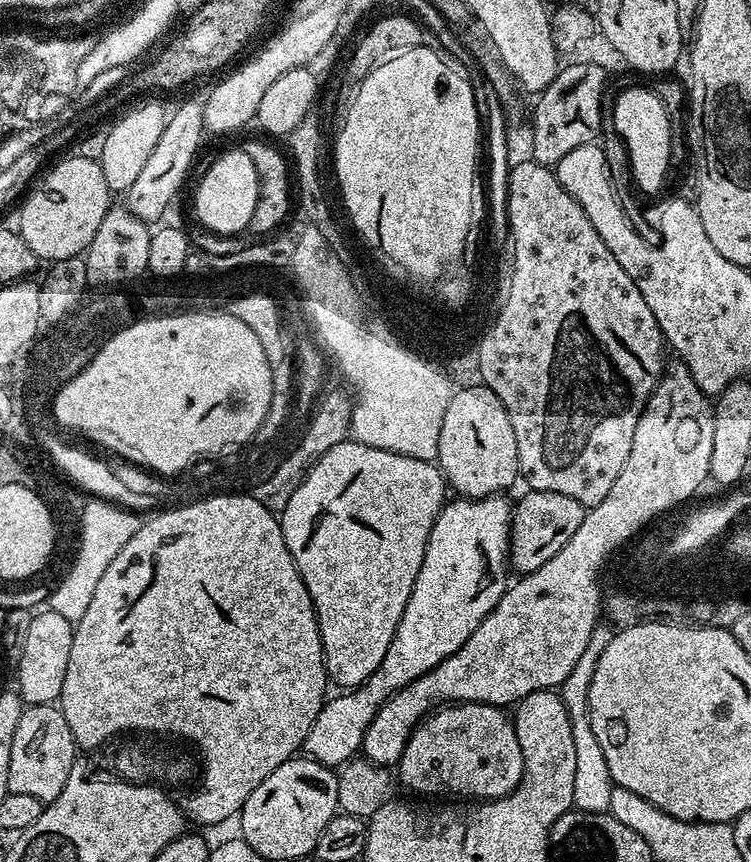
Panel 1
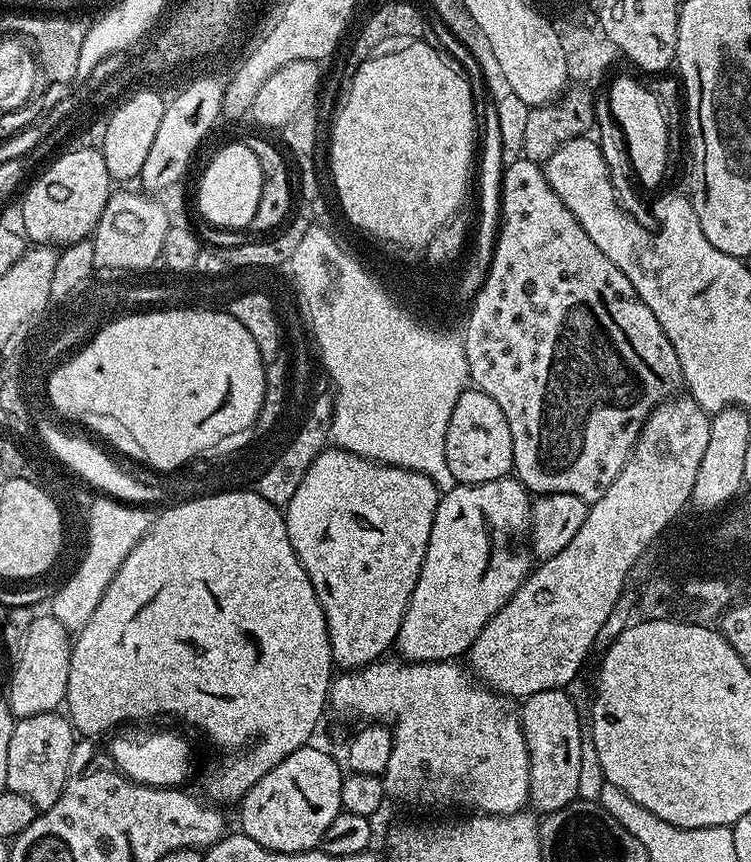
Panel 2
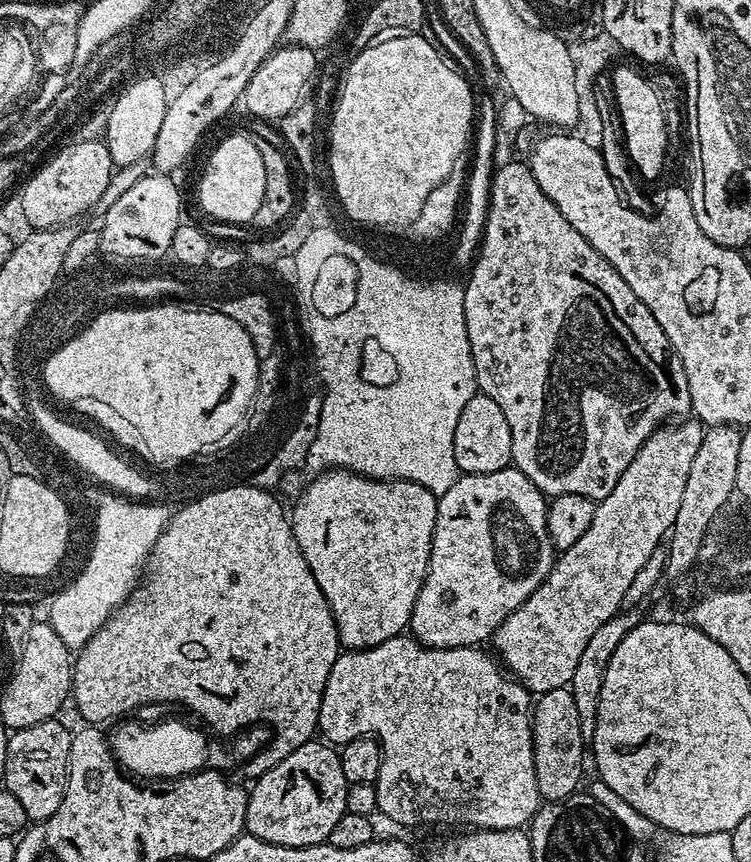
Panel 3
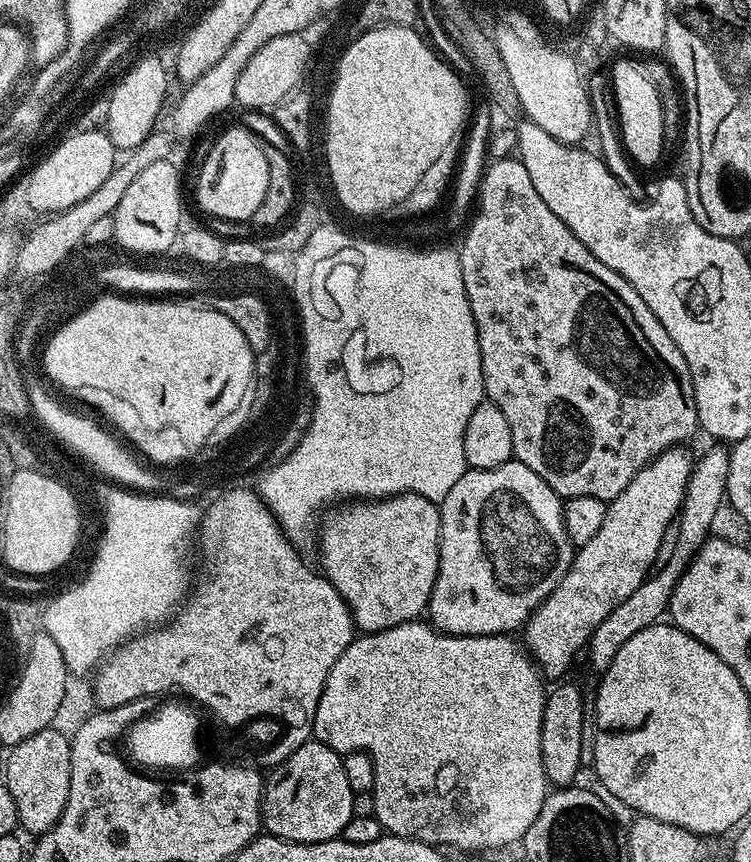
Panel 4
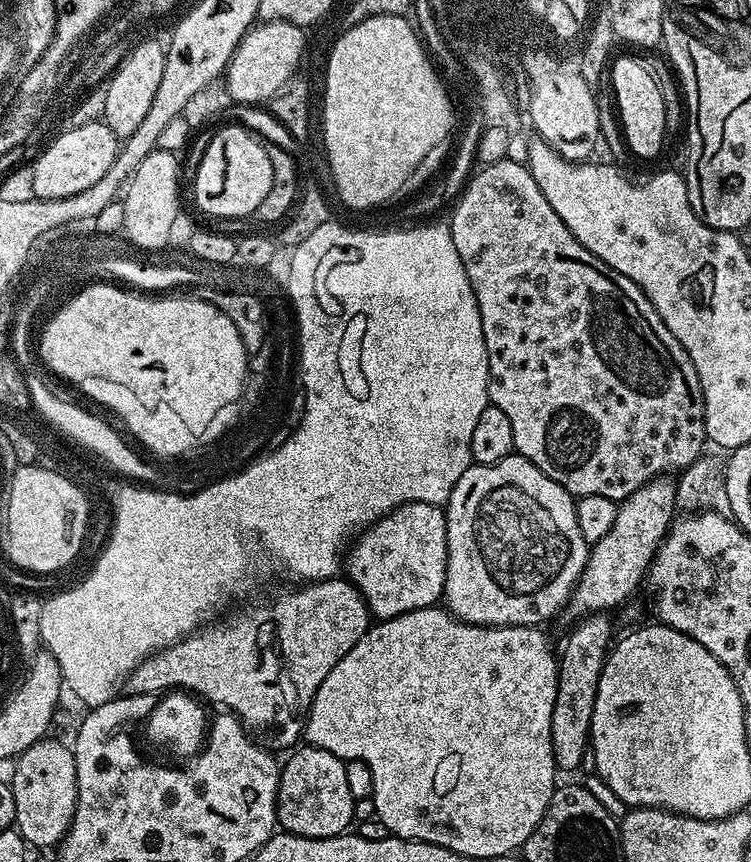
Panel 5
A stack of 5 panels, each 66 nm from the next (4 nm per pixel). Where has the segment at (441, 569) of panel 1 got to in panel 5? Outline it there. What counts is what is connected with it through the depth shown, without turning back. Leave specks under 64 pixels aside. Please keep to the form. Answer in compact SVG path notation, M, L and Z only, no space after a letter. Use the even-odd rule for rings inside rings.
M511 454L496 464L473 463L458 478L444 514L446 582L443 607L467 624L487 628L543 625L567 605L588 561L590 545L578 530L576 500L525 456Z

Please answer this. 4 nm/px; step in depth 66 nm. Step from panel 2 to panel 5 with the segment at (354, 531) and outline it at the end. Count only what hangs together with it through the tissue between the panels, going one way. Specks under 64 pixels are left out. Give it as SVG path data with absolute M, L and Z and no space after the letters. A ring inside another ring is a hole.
M414 502L398 506L381 520L369 524L346 552L346 576L362 594L377 621L389 620L410 610L431 608L443 597L446 582L446 518L439 504Z

